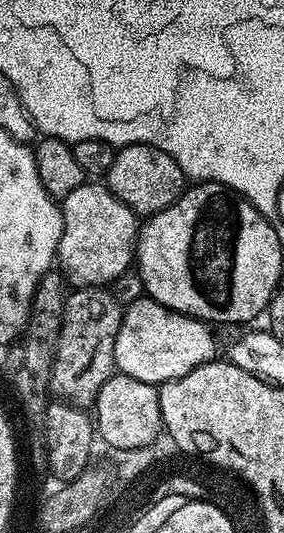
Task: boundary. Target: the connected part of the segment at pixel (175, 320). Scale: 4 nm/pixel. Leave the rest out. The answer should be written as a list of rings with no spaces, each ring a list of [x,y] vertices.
[[[143,297],[123,308],[118,337],[114,341],[116,371],[153,385],[190,373],[202,363],[213,362],[209,324],[180,311],[171,311],[156,299]]]

